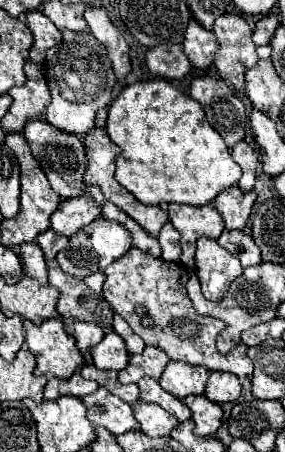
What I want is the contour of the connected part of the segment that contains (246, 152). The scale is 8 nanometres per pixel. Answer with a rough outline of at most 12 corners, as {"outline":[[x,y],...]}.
{"outline":[[246,141],[232,147],[232,159],[242,167],[238,187],[252,191],[258,157]]}

